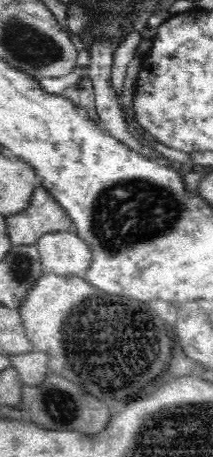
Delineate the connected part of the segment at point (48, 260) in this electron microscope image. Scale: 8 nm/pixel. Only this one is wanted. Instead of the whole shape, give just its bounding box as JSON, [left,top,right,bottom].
[37,232,94,276]

